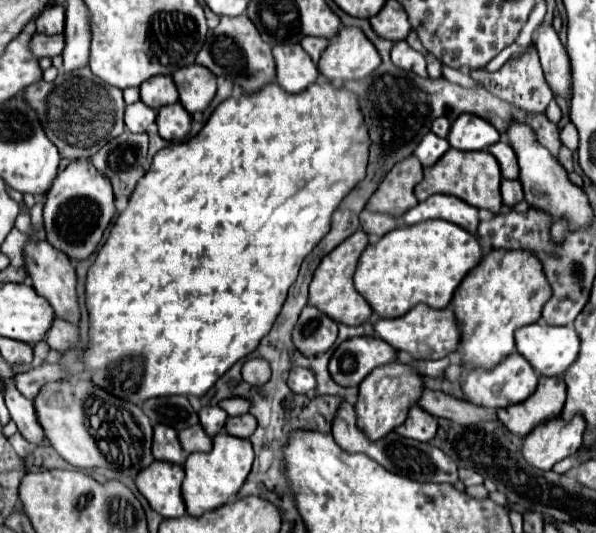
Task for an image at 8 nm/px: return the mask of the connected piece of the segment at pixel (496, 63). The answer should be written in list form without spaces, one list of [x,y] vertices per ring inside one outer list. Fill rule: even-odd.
[[[513,43],[512,45],[503,49],[495,58],[493,58],[485,69],[487,69],[489,72],[495,72],[499,70],[513,54],[523,53],[523,51],[527,51],[527,48],[520,47],[516,43]]]

